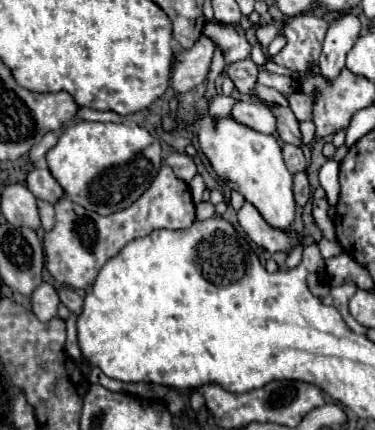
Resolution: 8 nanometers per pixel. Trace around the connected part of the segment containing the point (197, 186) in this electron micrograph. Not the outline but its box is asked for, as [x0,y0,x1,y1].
[188,173,206,205]

